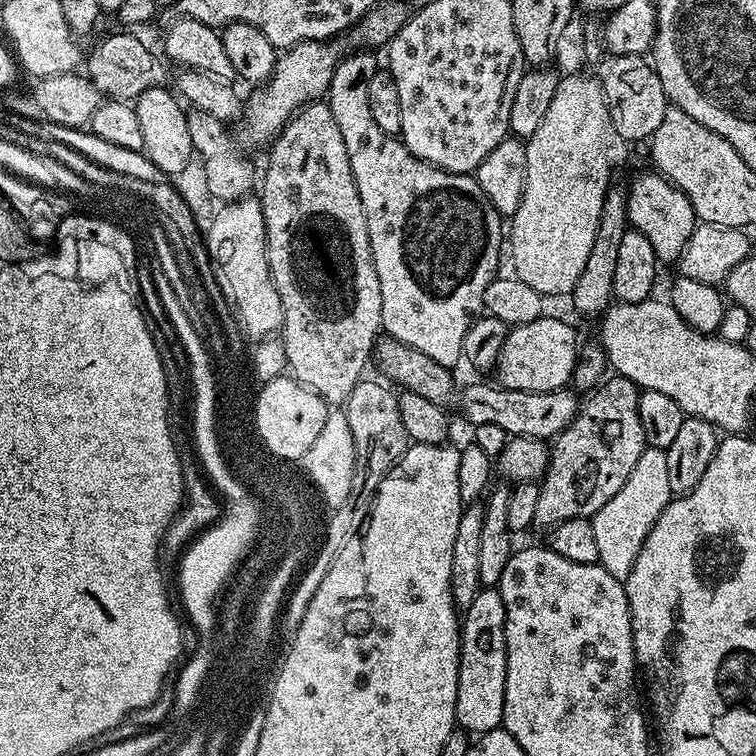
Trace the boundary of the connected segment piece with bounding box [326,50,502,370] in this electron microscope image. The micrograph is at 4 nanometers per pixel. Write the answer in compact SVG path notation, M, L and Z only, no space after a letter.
M352 51L356 52L350 53L349 56L347 53L336 65L334 78L330 78L326 102L330 106L330 114L334 114L334 118L338 122L338 130L342 134L342 139L346 142L346 154L350 154L350 170L354 174L354 182L358 186L358 198L362 202L362 210L366 214L370 254L374 262L374 270L378 274L378 286L382 290L382 318L380 322L383 331L391 339L401 340L406 346L426 354L426 358L434 358L434 362L452 370L455 369L456 363L461 363L466 330L470 330L470 326L476 321L477 316L485 311L483 294L486 293L486 288L490 286L492 280L498 276L496 267L500 264L500 224L502 224L502 217L498 214L498 210L494 210L490 198L486 198L482 186L478 186L475 175L466 172L447 172L438 166L427 164L425 160L419 160L417 156L410 154L410 150L404 145L403 140L386 134L386 130L382 130L382 126L378 126L378 122L374 122L374 114L370 110L370 78L374 78L374 74L381 71L382 64L381 61L379 64L372 57L375 55L371 51Z

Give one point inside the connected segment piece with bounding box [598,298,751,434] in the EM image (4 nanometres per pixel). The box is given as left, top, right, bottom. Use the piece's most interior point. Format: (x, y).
(649, 343)

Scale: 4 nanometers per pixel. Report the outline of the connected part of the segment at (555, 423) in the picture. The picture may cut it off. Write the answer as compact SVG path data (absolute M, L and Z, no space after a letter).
M472 384L459 393L460 412L469 420L469 425L494 422L494 426L502 426L509 437L525 436L548 442L559 436L578 411L577 393L567 387L559 388L557 392L523 392L492 384Z

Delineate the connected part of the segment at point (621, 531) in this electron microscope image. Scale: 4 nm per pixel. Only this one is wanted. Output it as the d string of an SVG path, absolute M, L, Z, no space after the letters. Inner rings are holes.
M645 447L642 458L638 458L634 470L630 470L630 478L622 482L622 490L618 490L618 494L614 494L614 498L610 498L610 502L606 502L602 510L590 517L598 546L598 562L618 581L627 580L646 534L661 510L673 499L666 456L665 449Z

